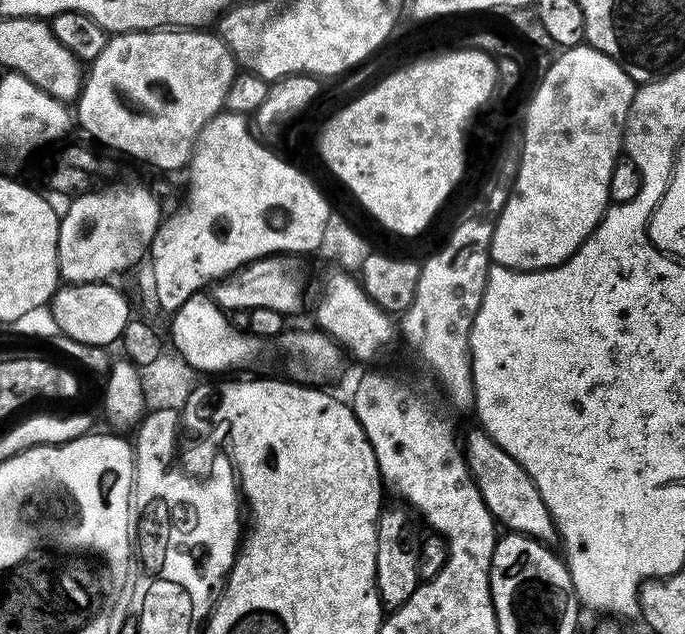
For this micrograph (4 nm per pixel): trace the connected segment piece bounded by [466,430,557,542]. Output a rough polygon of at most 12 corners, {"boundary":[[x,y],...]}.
{"boundary":[[483,430],[468,469],[492,519],[535,540],[557,535],[526,470]]}

